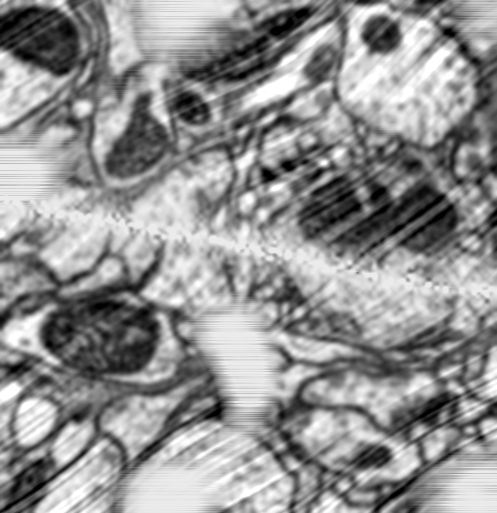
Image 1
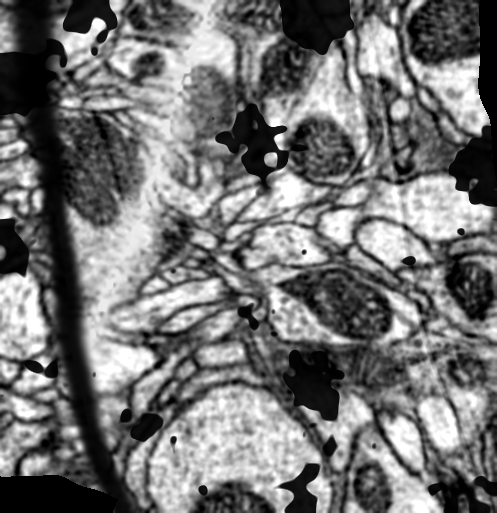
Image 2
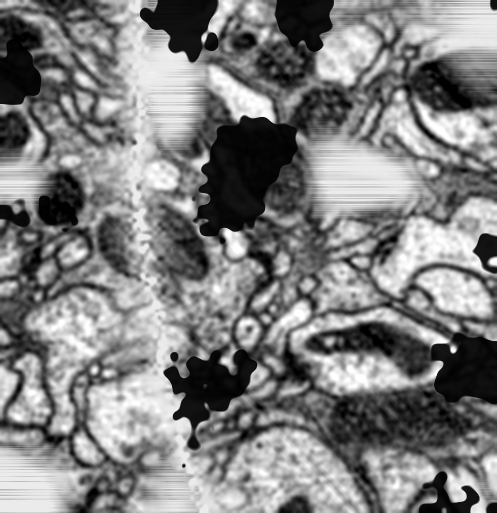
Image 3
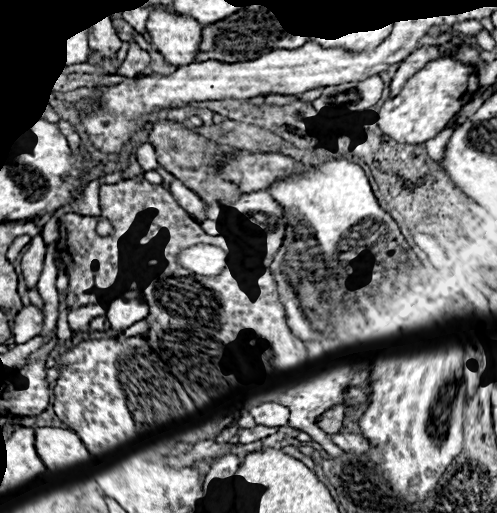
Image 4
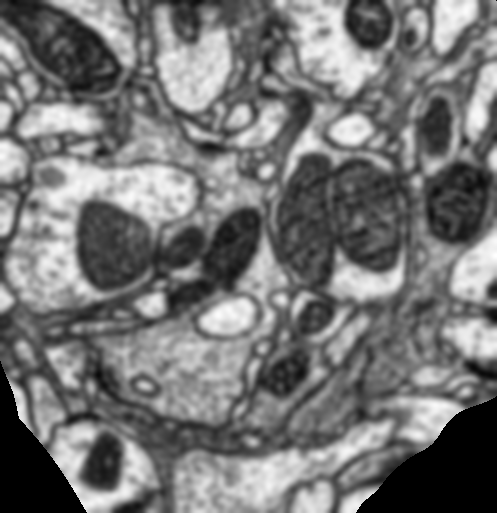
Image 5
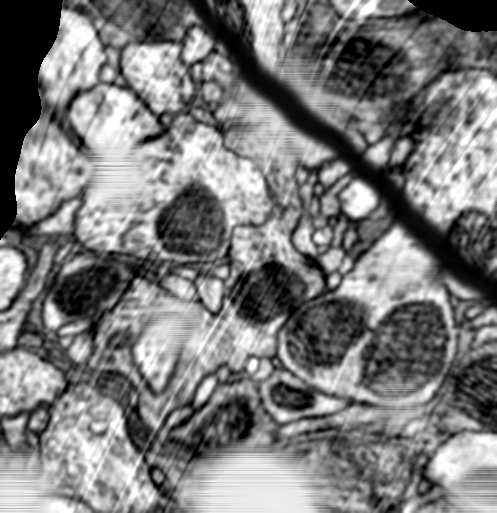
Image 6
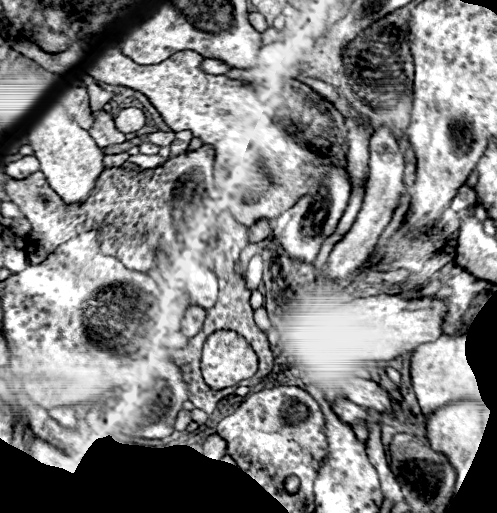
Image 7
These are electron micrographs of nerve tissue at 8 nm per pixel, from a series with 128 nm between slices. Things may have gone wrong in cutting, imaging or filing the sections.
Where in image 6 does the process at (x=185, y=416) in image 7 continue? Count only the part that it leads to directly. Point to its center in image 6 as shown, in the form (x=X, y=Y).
(x=76, y=326)

